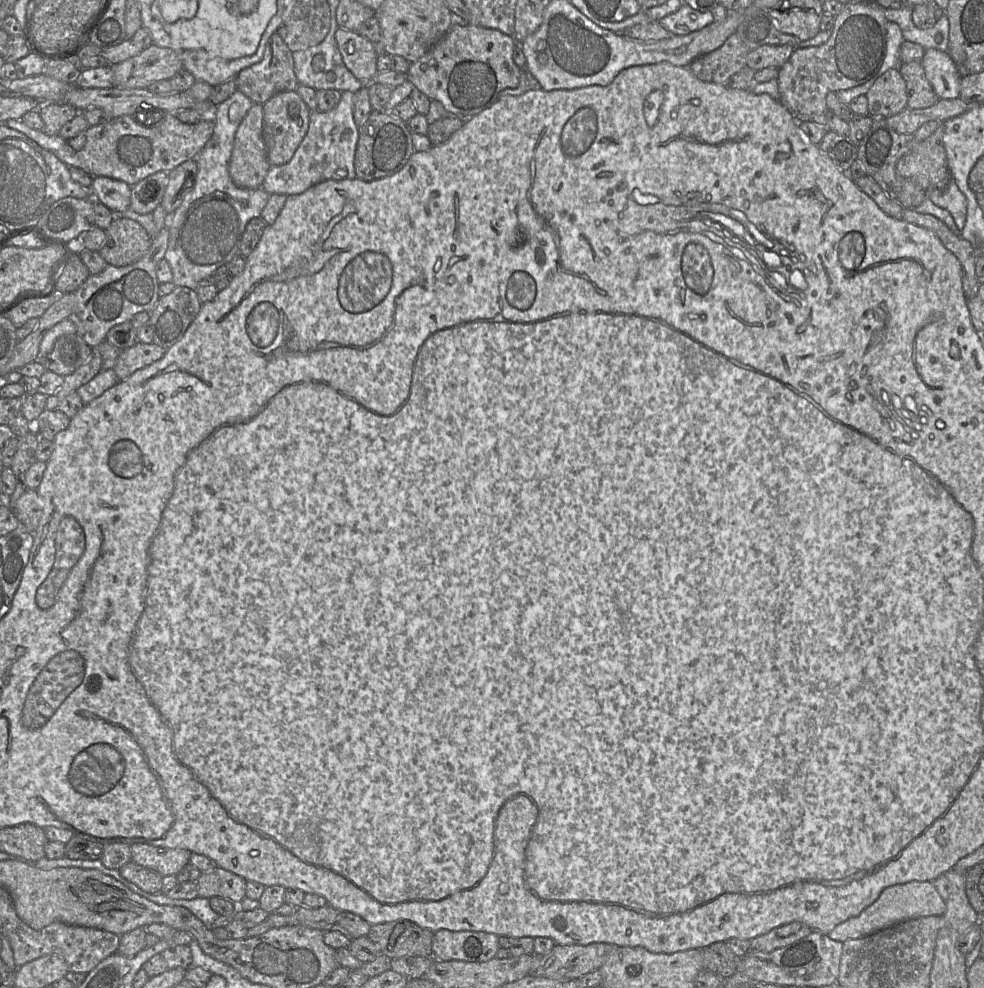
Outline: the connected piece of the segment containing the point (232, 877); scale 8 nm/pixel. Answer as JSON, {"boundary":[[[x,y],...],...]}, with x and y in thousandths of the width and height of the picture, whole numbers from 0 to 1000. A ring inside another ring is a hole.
{"boundary":[[[222,877],[205,883],[200,894],[201,907],[211,911],[225,908],[242,915],[250,908],[250,891]]]}

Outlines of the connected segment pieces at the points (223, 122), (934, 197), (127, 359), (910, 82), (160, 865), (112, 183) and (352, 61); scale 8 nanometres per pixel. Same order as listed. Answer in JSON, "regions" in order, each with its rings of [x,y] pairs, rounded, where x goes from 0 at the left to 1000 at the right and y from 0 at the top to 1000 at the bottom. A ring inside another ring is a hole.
{"regions":[[[[240,91],[220,108],[217,134],[199,160],[197,188],[173,221],[167,262],[174,270],[178,289],[200,294],[203,285],[221,271],[232,268],[239,259],[245,259],[244,245],[250,228],[256,221],[265,219],[272,203],[274,196],[267,190],[243,190],[232,173],[240,133],[257,105],[254,99]]],[[[966,180],[959,191],[947,191],[947,193],[941,193],[941,195],[942,200],[950,207],[965,215],[974,236],[977,236],[982,225],[983,202],[971,183]]],[[[140,345],[134,351],[123,356],[116,370],[116,376],[121,385],[126,385],[139,374],[163,364],[169,355],[168,352],[157,346],[148,348]]],[[[936,61],[916,64],[913,71],[922,87],[922,109],[939,110],[953,103],[955,99],[942,80]]],[[[148,853],[132,855],[133,870],[159,882],[165,888],[180,886],[193,872],[194,862],[182,858],[166,858]]],[[[107,178],[96,179],[93,195],[101,204],[116,217],[132,212],[133,188],[126,183]]],[[[343,28],[340,40],[348,61],[354,71],[369,84],[376,84],[384,74],[383,58],[385,47],[378,44],[363,31]]]]}

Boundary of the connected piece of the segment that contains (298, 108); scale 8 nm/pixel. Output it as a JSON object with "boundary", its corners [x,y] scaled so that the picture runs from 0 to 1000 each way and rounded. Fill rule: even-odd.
{"boundary":[[[290,92],[267,105],[267,140],[275,168],[294,164],[310,139],[316,112],[301,92]]]}

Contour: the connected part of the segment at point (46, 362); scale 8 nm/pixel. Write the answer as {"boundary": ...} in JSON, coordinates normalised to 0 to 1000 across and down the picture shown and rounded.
{"boundary":[[[65,338],[59,341],[53,354],[42,363],[42,368],[64,382],[73,379],[90,365],[95,353],[79,338]]]}

